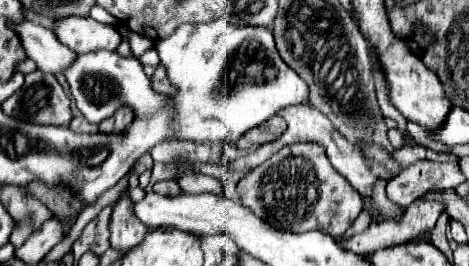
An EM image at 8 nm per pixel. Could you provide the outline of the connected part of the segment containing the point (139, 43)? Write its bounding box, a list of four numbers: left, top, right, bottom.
[118,25,154,57]

